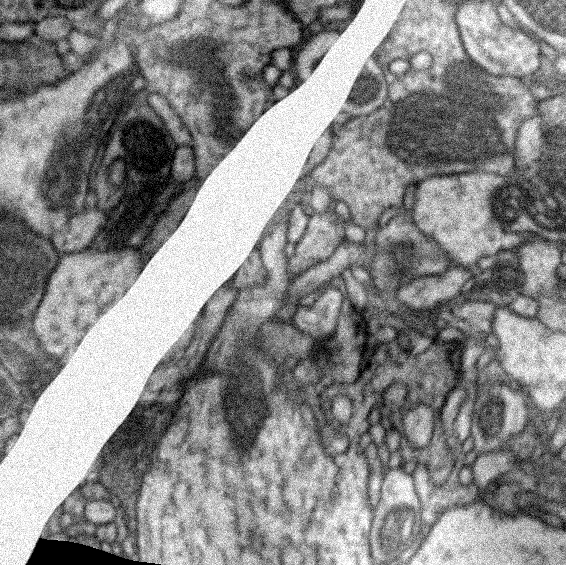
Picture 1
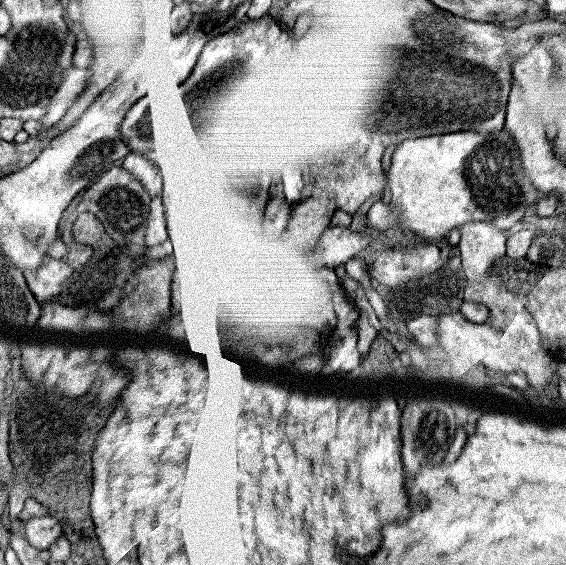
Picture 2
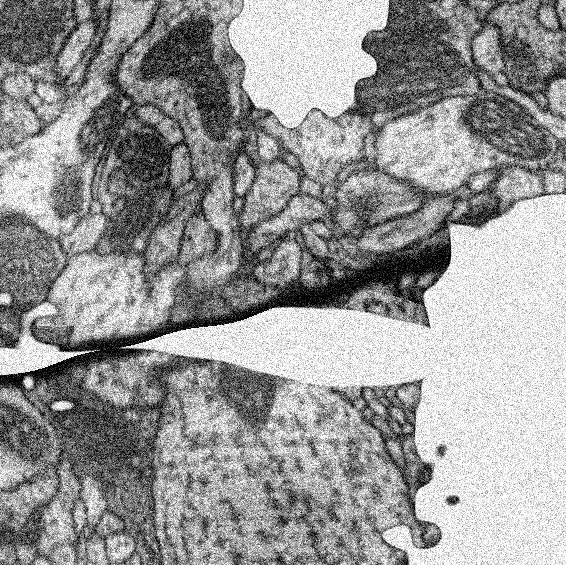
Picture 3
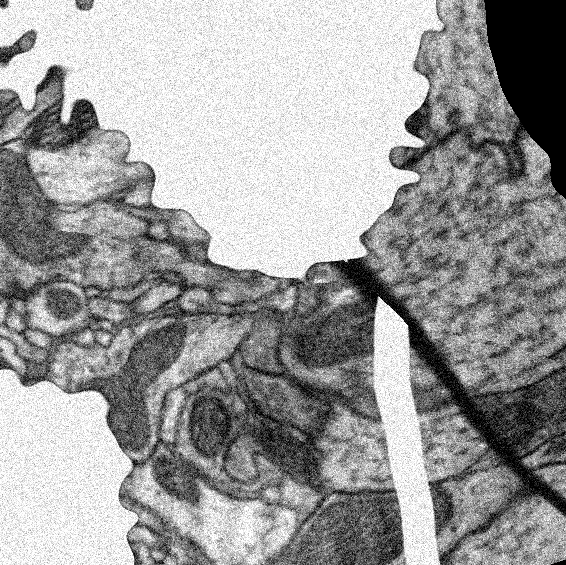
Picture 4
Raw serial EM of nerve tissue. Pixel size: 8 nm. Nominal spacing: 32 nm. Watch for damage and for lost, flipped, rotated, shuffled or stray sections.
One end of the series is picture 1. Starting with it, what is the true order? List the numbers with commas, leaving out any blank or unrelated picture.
1, 3, 2, 4

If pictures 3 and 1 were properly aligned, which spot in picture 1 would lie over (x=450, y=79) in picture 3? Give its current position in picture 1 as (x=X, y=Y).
(x=490, y=153)

